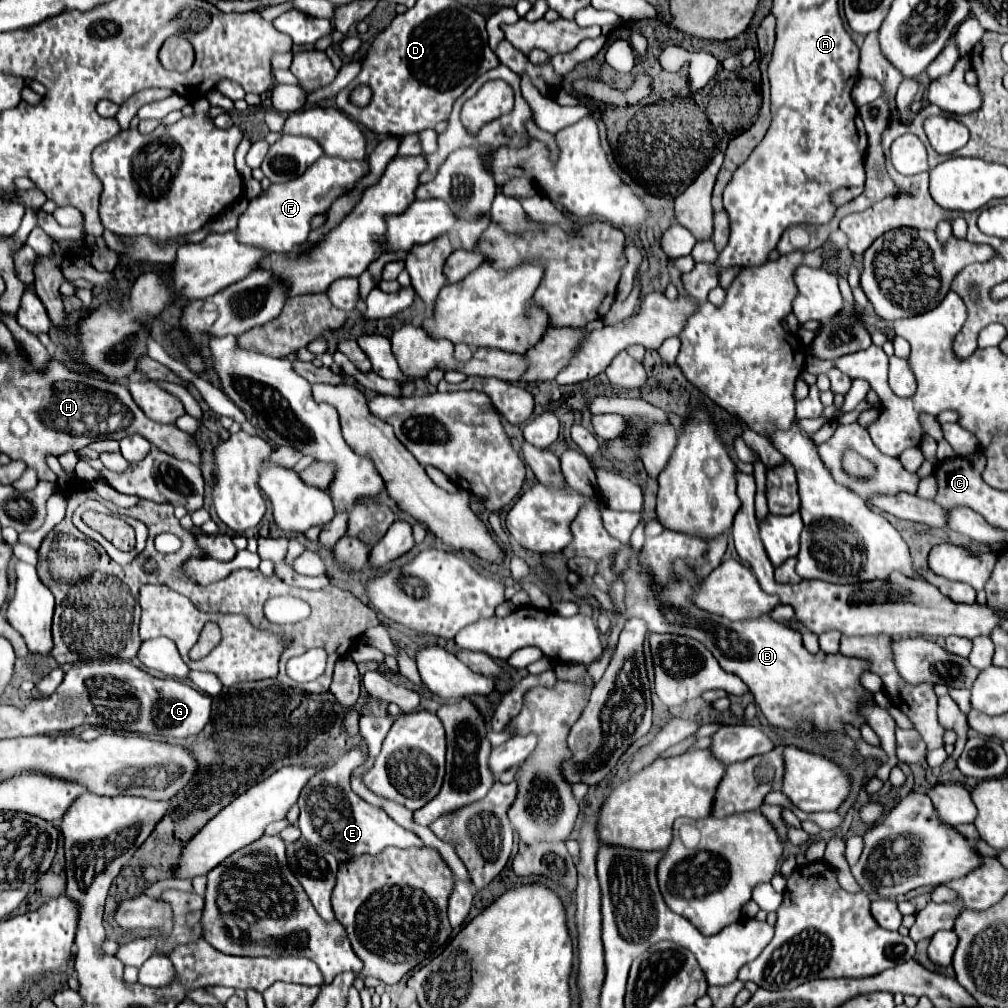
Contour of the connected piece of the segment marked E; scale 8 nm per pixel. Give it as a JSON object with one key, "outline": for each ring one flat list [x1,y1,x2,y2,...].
{"outline":[[356,745,350,751,346,751,332,767,320,771,316,777,308,781,298,799,300,831,304,839,324,847,340,863,360,855,380,855,384,847,400,847,400,849,424,847,422,839,416,833,400,827,380,807,368,805,350,789,350,773,354,767,362,763,364,755,360,745]]}

